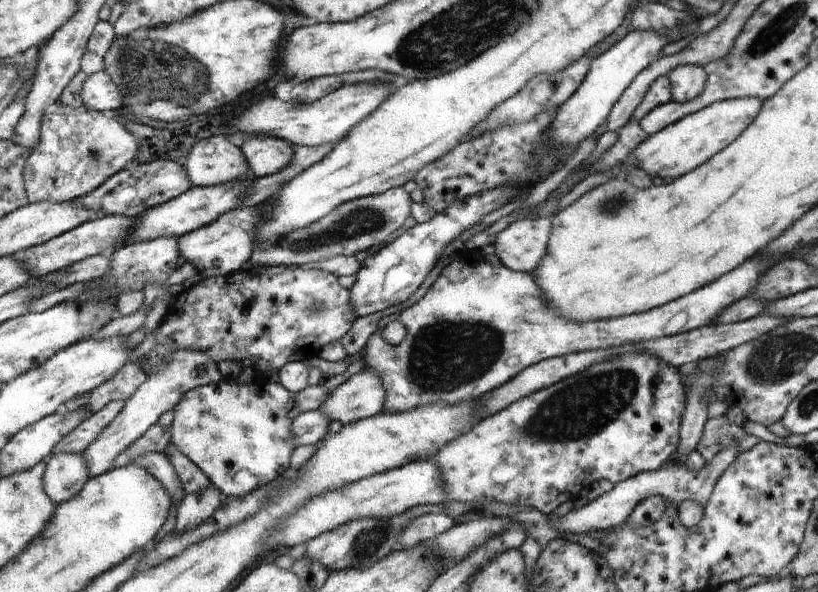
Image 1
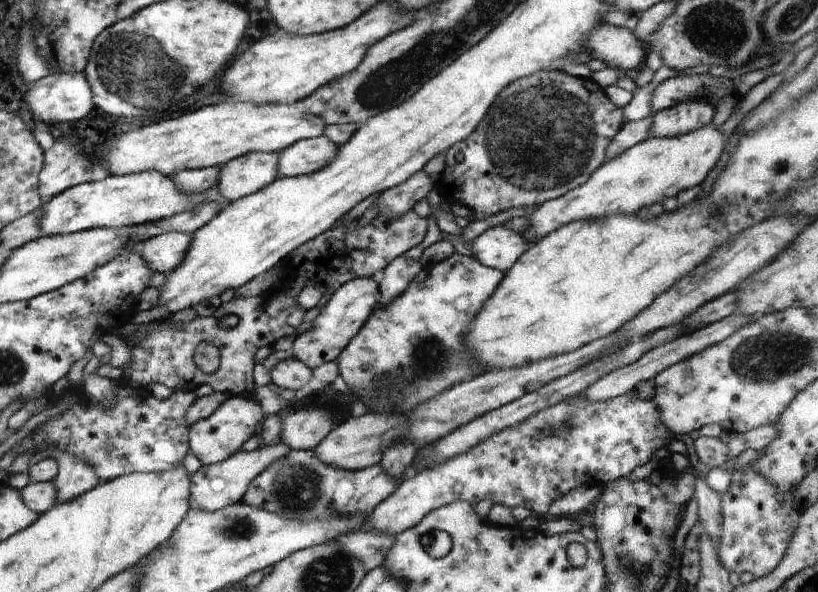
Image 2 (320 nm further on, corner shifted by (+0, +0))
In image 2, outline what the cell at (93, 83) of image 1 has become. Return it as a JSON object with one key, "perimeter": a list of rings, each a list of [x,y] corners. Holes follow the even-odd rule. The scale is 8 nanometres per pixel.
{"perimeter":[[[84,72],[74,74],[50,73],[33,83],[25,94],[25,104],[28,110],[33,112],[33,117],[50,127],[60,126],[64,128],[64,123],[84,118],[92,108],[93,92],[90,92],[90,84],[86,80]]]}

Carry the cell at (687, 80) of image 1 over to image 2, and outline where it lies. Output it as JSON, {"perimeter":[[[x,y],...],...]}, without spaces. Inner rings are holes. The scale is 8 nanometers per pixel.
{"perimeter":[[[702,100],[676,103],[654,114],[651,126],[653,137],[673,137],[712,124],[715,106]]]}

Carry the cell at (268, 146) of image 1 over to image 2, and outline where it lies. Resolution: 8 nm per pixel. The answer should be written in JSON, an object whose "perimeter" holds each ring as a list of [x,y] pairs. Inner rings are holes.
{"perimeter":[[[324,134],[294,143],[278,152],[280,176],[297,177],[321,171],[337,158],[340,147]]]}

